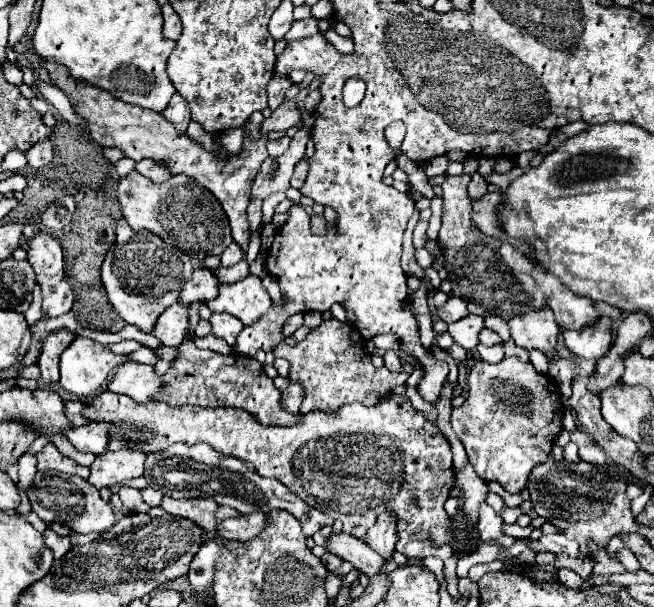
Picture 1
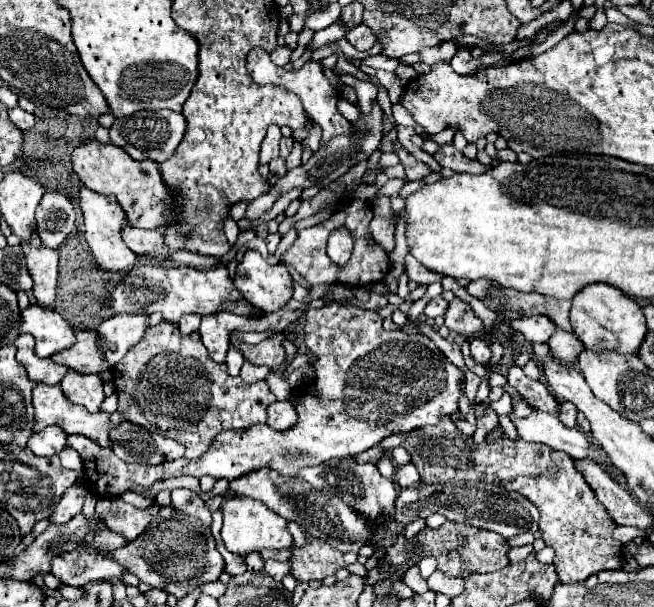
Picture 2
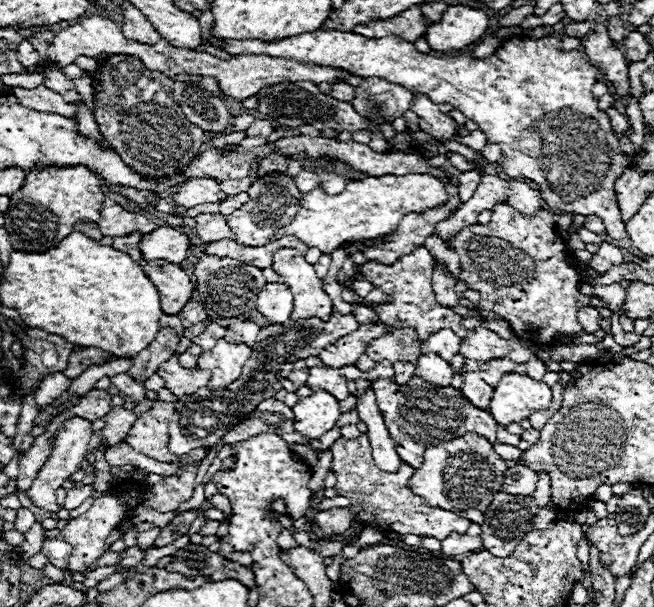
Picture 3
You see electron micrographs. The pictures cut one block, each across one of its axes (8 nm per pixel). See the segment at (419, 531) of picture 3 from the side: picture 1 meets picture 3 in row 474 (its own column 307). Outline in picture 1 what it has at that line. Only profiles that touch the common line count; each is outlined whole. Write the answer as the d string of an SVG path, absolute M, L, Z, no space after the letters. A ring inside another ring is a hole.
M326 320L318 328L314 328L302 342L296 346L288 346L286 342L274 348L274 356L286 358L290 362L290 382L300 384L304 390L300 412L306 414L310 410L334 412L344 404L360 402L364 406L374 406L380 398L392 392L394 386L406 384L408 372L390 372L388 368L374 368L370 362L370 354L360 344L362 336L350 322Z

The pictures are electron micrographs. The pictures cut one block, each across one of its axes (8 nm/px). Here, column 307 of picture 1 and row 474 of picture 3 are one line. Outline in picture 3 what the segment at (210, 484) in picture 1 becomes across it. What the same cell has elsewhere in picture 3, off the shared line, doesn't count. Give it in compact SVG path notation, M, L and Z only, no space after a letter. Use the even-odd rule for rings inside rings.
M512 466L512 468L508 468L508 472L504 476L502 492L532 496L536 490L536 482L538 482L536 472L532 472L530 468L524 468L524 466Z

